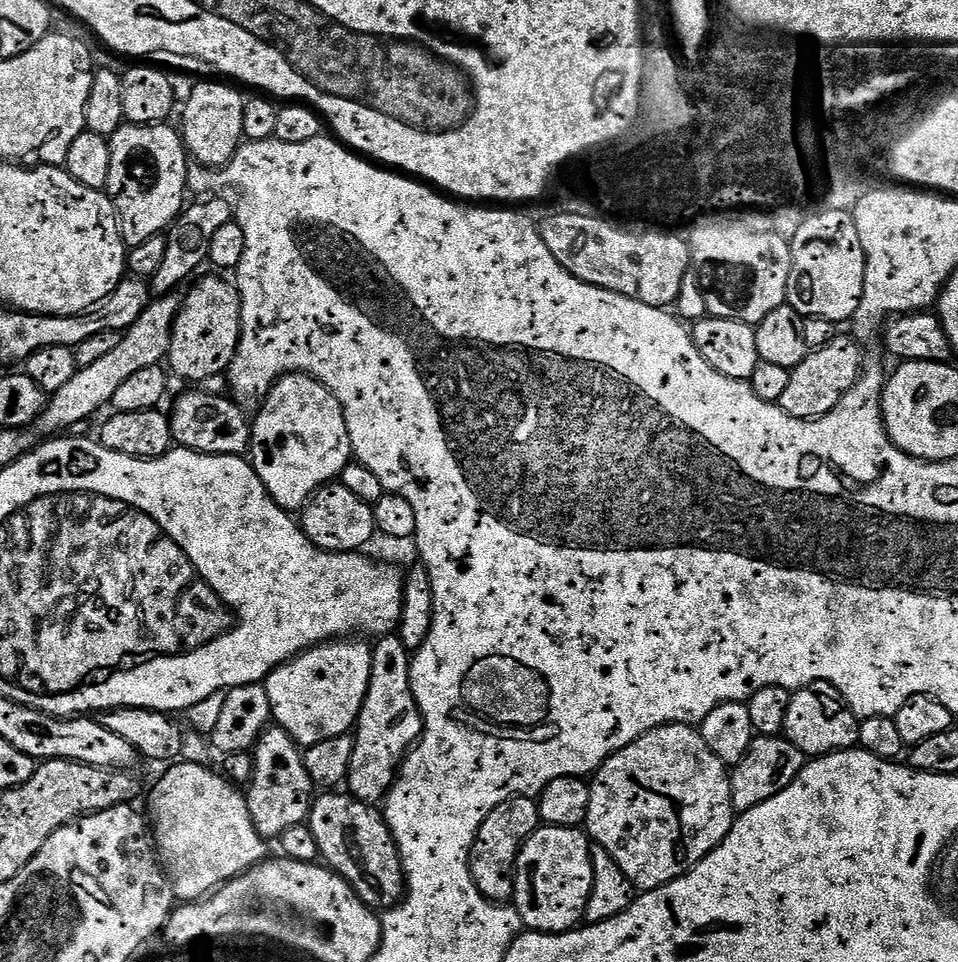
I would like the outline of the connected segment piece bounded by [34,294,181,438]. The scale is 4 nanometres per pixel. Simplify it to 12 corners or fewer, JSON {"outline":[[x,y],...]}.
{"outline":[[153,299],[118,346],[48,396],[44,438],[90,419],[163,365],[181,301]]}

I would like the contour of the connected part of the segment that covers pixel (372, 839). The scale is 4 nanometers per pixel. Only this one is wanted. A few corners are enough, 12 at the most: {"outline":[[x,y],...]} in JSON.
{"outline":[[328,790],[306,825],[319,859],[373,910],[401,903],[404,868],[375,807]]}

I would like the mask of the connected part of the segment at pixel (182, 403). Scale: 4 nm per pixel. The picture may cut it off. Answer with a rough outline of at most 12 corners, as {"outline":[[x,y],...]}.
{"outline":[[184,392],[172,439],[206,456],[244,456],[250,416],[224,394]]}

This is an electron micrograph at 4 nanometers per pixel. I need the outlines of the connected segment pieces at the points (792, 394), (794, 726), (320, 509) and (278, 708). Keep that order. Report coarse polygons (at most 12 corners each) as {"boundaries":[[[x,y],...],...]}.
{"boundaries":[[[837,334],[791,369],[779,403],[799,420],[830,414],[856,385],[861,345]],[[825,680],[792,692],[783,735],[805,757],[860,743],[860,717]],[[339,482],[298,516],[324,552],[360,552],[377,535],[373,505]],[[318,644],[263,681],[301,749],[355,729],[373,645]]]}

